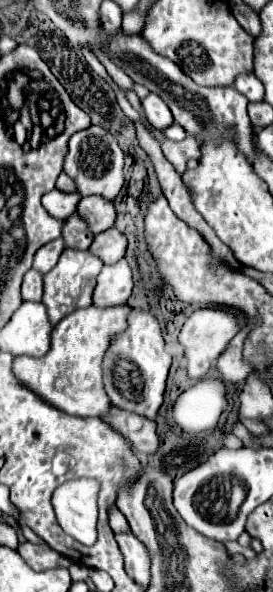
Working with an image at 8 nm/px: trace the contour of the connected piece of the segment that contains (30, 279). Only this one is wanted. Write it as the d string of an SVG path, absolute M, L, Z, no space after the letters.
M28 270L22 282L22 300L42 300L42 276L36 270Z

